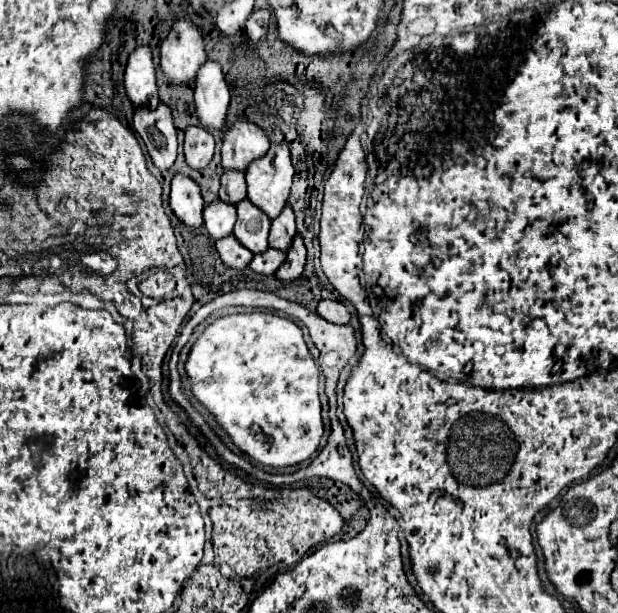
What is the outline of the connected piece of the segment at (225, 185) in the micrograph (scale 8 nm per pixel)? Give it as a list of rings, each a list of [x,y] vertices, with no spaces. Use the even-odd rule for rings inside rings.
[[[224,172],[222,186],[220,186],[220,200],[226,204],[238,204],[246,198],[246,180],[244,174]]]

